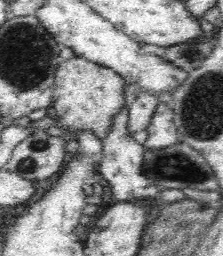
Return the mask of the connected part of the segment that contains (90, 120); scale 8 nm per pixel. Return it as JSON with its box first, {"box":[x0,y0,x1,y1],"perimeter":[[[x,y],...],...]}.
{"box":[47,56,125,138],"perimeter":[[[83,56],[60,60],[54,76],[54,100],[47,108],[47,115],[53,118],[58,125],[66,126],[70,131],[89,128],[102,138],[106,134],[112,115],[115,115],[124,102],[125,80],[123,76]]]}

